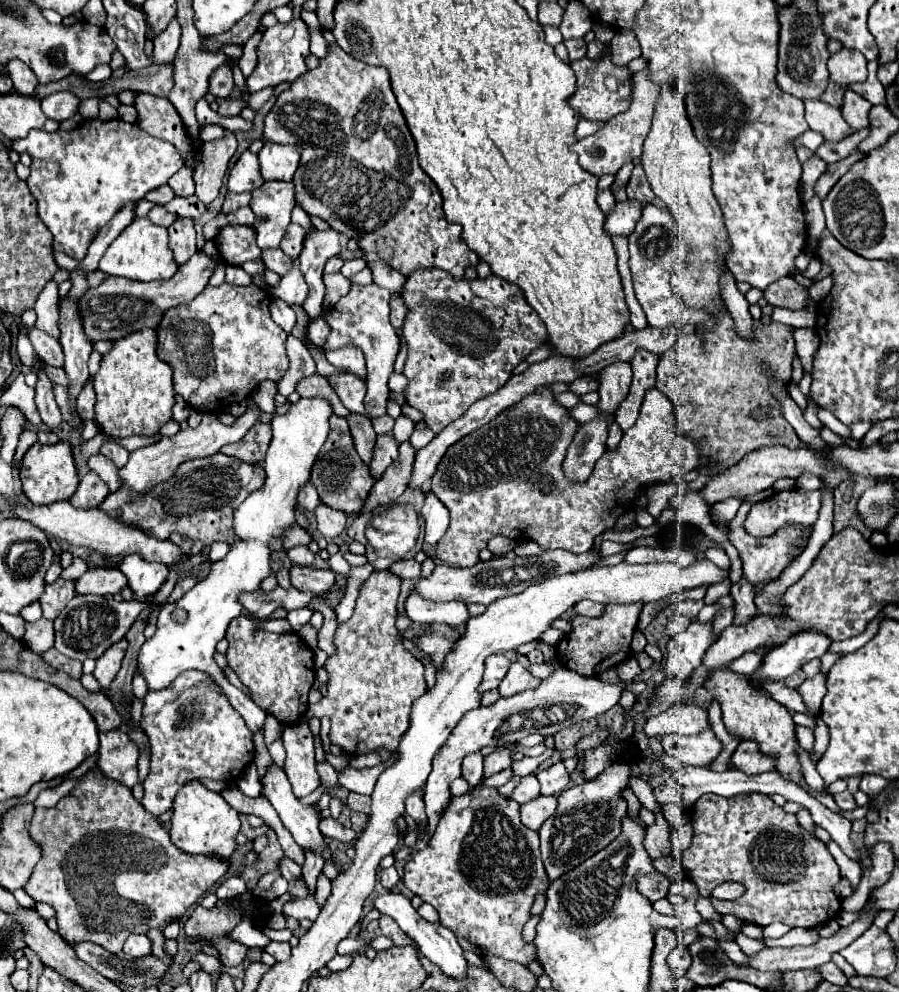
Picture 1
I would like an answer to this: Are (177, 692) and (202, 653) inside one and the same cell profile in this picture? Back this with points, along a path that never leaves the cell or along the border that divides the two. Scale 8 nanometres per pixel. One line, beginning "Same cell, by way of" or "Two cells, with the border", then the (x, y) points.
Two cells, with the border (149, 691), (163, 691), (187, 670), (206, 672), (223, 689), (231, 706), (239, 712), (249, 729)

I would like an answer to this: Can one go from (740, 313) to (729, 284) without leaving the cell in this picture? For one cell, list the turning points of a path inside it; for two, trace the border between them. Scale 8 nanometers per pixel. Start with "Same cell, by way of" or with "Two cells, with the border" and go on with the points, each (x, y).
Same cell, by way of (734, 299)

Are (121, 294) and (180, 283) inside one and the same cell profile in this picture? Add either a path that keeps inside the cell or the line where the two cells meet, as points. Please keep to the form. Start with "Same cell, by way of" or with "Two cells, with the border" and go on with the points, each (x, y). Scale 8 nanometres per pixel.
Same cell, by way of (152, 292)

